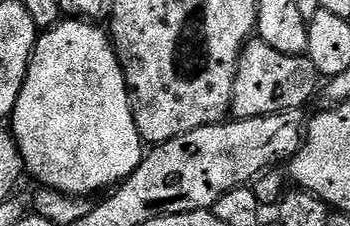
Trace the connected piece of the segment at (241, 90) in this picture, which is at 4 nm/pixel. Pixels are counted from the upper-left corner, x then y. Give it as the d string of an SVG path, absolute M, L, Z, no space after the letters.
M252 40L241 58L239 74L235 76L231 113L236 118L264 117L274 113L302 110L302 105L314 93L316 96L320 81L319 74L307 56L290 57L281 51L273 51L273 47L269 47L263 41Z

